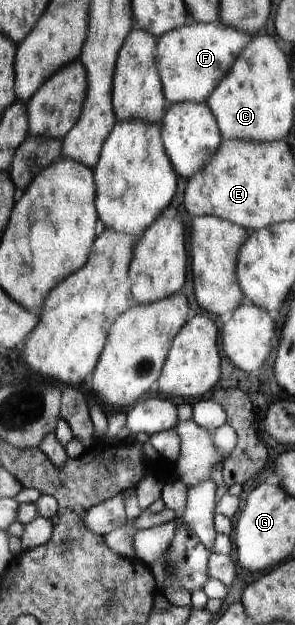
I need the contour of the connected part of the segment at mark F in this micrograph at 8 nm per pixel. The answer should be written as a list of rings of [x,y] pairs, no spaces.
[[[194,19],[157,38],[156,67],[167,105],[180,102],[205,103],[219,81],[231,71],[232,64],[251,37],[255,36],[222,22],[198,23]]]

